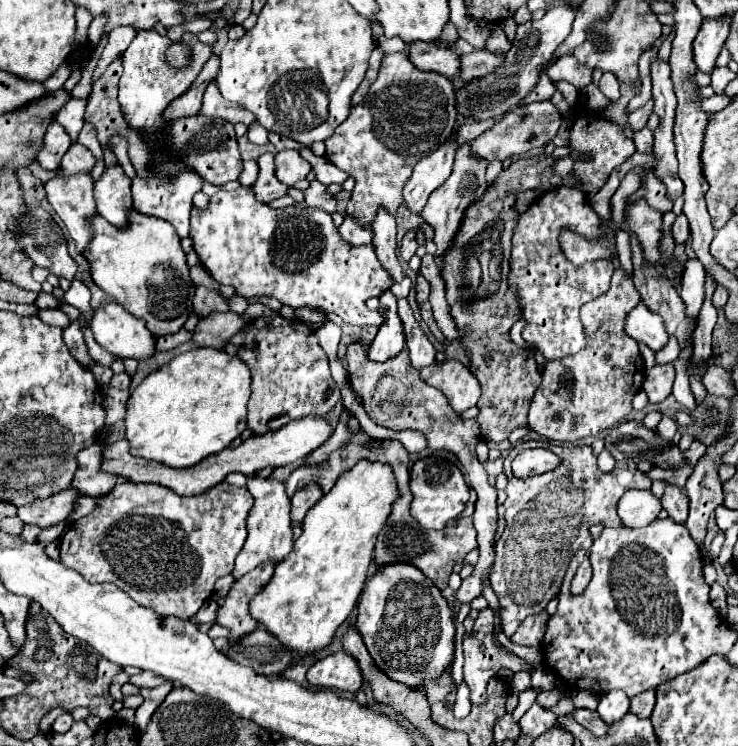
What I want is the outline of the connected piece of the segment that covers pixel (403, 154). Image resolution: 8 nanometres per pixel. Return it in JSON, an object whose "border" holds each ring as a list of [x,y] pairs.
{"border":[[[407,52],[387,54],[367,98],[355,106],[349,118],[337,126],[335,134],[325,140],[327,160],[355,178],[347,216],[359,226],[371,226],[379,208],[397,216],[397,208],[403,202],[401,192],[413,166],[447,140],[453,132],[455,118],[455,88],[449,78],[419,70],[407,58]]]}

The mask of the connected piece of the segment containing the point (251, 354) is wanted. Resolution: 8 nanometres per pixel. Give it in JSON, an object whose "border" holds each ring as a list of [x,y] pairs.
{"border":[[[283,316],[255,318],[227,342],[225,350],[249,364],[253,374],[253,394],[247,416],[247,426],[253,430],[253,436],[263,436],[307,414],[325,416],[341,398],[329,372],[329,358],[315,334],[303,322]]]}

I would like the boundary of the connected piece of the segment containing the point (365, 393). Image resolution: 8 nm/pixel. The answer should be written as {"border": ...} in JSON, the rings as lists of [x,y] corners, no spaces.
{"border":[[[353,342],[345,350],[345,360],[347,360],[347,370],[349,370],[349,384],[353,390],[361,396],[363,408],[367,416],[389,430],[419,430],[425,434],[427,444],[431,450],[447,450],[459,458],[463,468],[469,474],[469,486],[477,492],[477,502],[475,502],[475,530],[477,530],[477,542],[479,542],[479,562],[475,566],[475,572],[471,578],[463,580],[455,600],[459,604],[469,604],[473,598],[481,594],[481,580],[487,578],[495,550],[493,550],[493,536],[497,530],[497,492],[487,484],[487,472],[483,464],[479,464],[475,456],[475,444],[479,442],[479,430],[475,420],[463,422],[459,414],[453,414],[453,408],[449,406],[447,398],[441,394],[441,390],[425,384],[419,376],[419,372],[411,366],[409,360],[409,350],[403,348],[395,358],[389,358],[385,362],[373,362],[369,360],[369,350],[361,342]]]}

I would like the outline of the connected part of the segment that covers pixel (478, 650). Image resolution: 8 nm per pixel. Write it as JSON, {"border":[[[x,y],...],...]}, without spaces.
{"border":[[[489,608],[479,610],[479,616],[477,616],[477,620],[473,624],[473,630],[475,632],[472,632],[470,635],[465,634],[463,639],[463,650],[465,650],[465,682],[471,688],[471,702],[473,704],[481,704],[487,698],[485,690],[487,690],[489,678],[493,678],[501,668],[509,668],[513,672],[519,672],[519,670],[531,670],[531,666],[525,660],[521,660],[520,657],[509,654],[507,650],[503,650],[503,648],[499,648],[499,646],[493,644],[493,638],[491,638],[491,634],[493,634],[493,612]]]}

